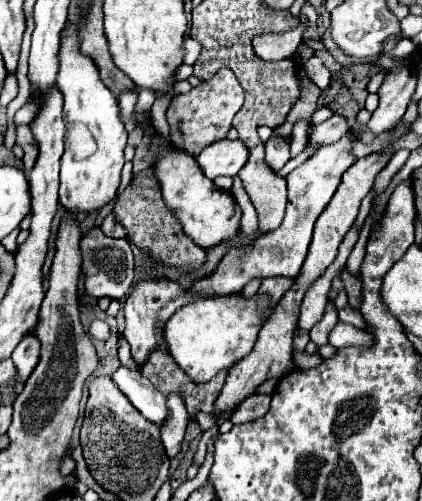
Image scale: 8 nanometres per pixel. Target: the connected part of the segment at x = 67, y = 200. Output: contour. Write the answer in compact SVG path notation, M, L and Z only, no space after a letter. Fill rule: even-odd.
M66 24L60 34L58 52L58 80L56 86L64 94L64 122L66 122L66 150L60 170L60 202L68 210L92 212L108 204L118 186L124 166L124 148L128 144L128 132L120 120L120 108L116 96L106 84L102 84L98 68L92 58L86 58L78 50L78 30Z

